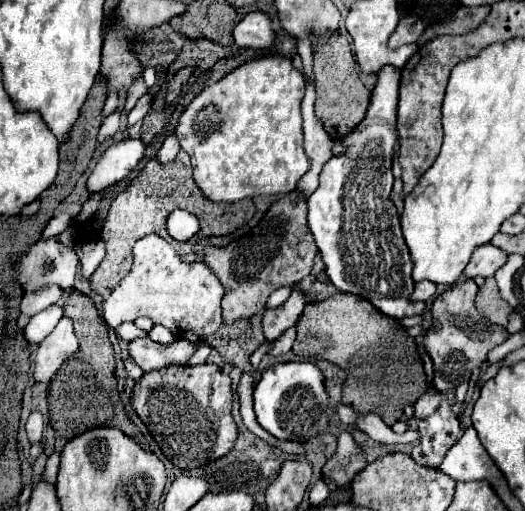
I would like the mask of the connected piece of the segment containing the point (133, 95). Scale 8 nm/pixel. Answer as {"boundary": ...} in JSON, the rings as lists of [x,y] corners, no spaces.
{"boundary":[[[136,77],[136,79],[134,79],[134,85],[130,85],[130,89],[128,89],[128,97],[126,97],[126,103],[124,103],[124,111],[122,111],[122,113],[126,115],[146,91],[148,91],[148,87],[146,87],[144,79],[142,79],[142,77]]]}

